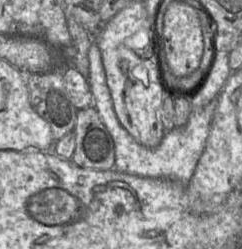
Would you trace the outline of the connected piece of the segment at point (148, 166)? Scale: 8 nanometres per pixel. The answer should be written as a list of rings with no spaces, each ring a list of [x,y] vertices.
[[[93,41],[88,50],[88,60],[88,81],[93,94],[93,105],[109,131],[115,146],[115,164],[113,168],[122,173],[140,177],[167,179],[176,181],[181,185],[186,185],[192,177],[197,162],[205,148],[216,107],[216,99],[213,99],[208,105],[202,108],[192,110],[187,123],[181,127],[174,127],[166,133],[157,147],[147,148],[134,140],[122,127],[116,116],[106,82],[106,73],[101,52],[95,41]]]

